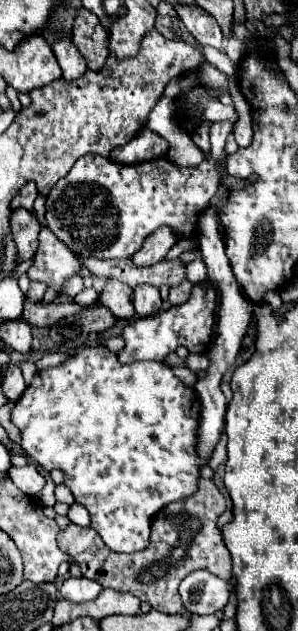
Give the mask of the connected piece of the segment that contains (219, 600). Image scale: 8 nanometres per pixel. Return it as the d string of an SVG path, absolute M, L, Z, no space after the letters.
M196 570L180 582L180 596L186 612L216 614L230 598L230 584L226 580L214 578L212 574L206 574L206 570Z

